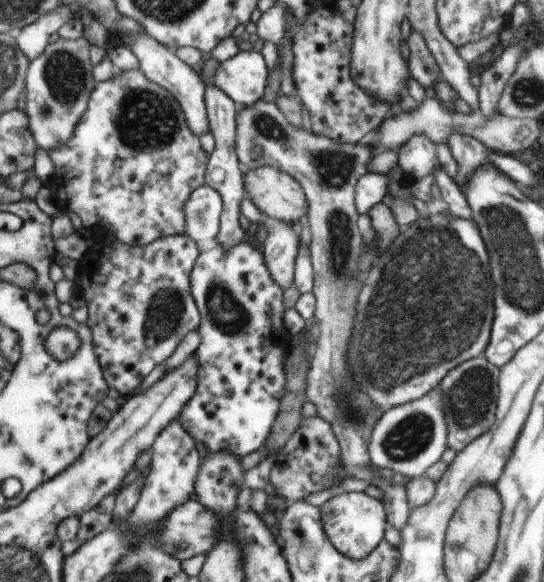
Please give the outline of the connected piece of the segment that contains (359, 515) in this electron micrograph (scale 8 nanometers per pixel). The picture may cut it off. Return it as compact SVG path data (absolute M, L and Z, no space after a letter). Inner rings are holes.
M345 492L331 497L320 507L322 524L327 537L339 553L346 554L351 559L365 559L382 543L383 533L387 531L385 510L379 499L367 495L367 492Z

